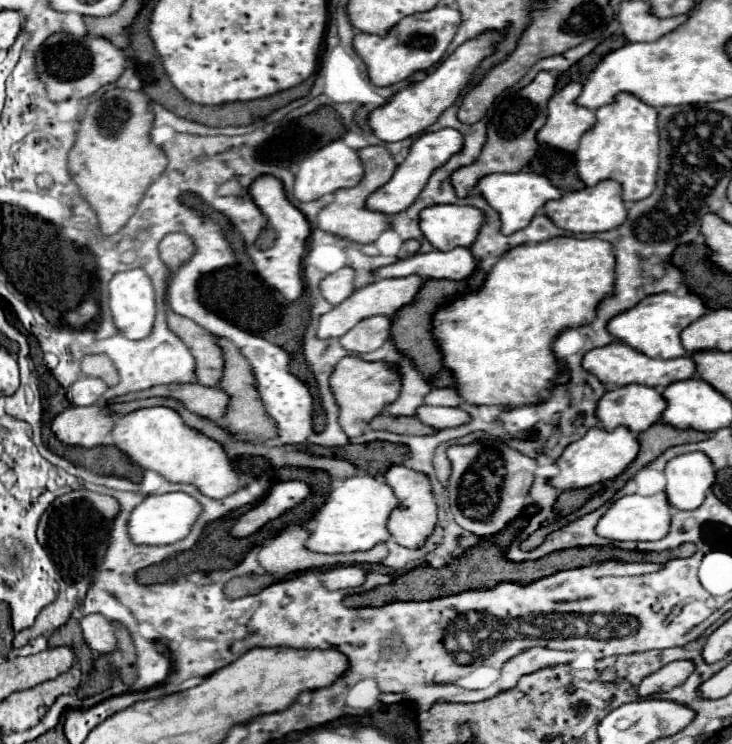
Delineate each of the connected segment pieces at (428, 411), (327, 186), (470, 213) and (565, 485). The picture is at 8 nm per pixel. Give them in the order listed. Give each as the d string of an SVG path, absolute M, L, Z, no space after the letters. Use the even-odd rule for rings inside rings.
M420 406L420 410L416 410L416 418L436 430L456 428L470 420L470 416L464 410L448 406Z
M334 140L328 146L312 152L298 168L296 172L296 180L294 180L294 198L300 202L310 202L310 200L318 200L324 194L332 194L338 188L344 186L356 186L356 182L360 182L360 178L364 176L364 168L360 166L360 158L358 152L352 150L350 146L346 146L342 140Z
M442 204L428 206L420 212L420 230L438 250L470 246L484 222L484 214L474 206Z
M590 428L580 440L564 448L562 456L556 460L560 472L548 478L548 484L558 490L570 490L570 488L586 488L612 480L620 476L626 470L626 466L636 458L638 448L640 448L638 438L628 428L616 428L612 432L606 432L602 428Z

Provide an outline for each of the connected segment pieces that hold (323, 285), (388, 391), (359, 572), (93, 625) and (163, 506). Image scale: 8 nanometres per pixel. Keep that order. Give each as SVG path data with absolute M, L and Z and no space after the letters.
M342 268L320 280L320 292L322 292L324 300L328 300L334 306L344 302L354 290L356 290L354 270L350 270L350 268Z
M346 356L336 364L336 368L330 376L330 390L340 408L338 410L340 428L348 436L360 436L368 428L368 422L374 416L378 416L386 404L390 404L398 398L400 374L388 362L364 362L358 356Z
M334 566L320 572L320 580L328 590L346 590L360 586L366 578L366 572L358 566Z
M90 614L80 620L82 636L94 654L110 654L116 650L116 638L110 620L102 614Z
M184 492L146 496L140 506L136 506L128 520L128 536L136 546L166 546L188 536L194 520L202 512L202 506Z

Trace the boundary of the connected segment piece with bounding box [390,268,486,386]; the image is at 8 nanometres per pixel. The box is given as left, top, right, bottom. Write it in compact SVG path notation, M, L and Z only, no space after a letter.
M478 268L476 274L474 274L472 278L468 278L468 282L466 282L466 280L464 280L464 282L434 280L434 278L432 278L432 280L424 280L422 286L420 286L420 290L418 290L418 294L416 294L416 298L414 298L410 304L402 306L402 308L392 316L390 340L394 342L394 346L396 346L402 354L406 354L406 356L414 362L416 370L420 372L420 376L422 376L428 384L438 384L438 386L454 386L454 384L456 384L454 376L448 374L448 370L444 368L444 364L442 364L442 354L440 354L440 350L438 350L438 346L436 346L436 342L434 342L434 338L432 338L432 334L430 334L430 328L432 328L432 326L430 326L430 318L432 318L432 314L434 314L444 302L448 302L452 296L462 294L462 292L470 292L470 290L478 290L478 288L482 286L484 278L486 278L484 268Z

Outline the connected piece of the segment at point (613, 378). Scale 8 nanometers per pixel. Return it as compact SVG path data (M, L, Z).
M610 342L606 346L594 348L584 354L582 368L590 374L594 374L602 384L606 386L626 386L626 384L642 384L642 386L652 386L652 388L666 388L668 384L676 380L686 380L696 376L696 366L692 358L680 356L672 360L662 360L662 358L648 358L646 354L622 344L622 342Z

